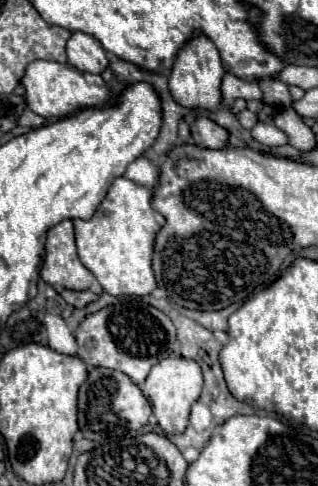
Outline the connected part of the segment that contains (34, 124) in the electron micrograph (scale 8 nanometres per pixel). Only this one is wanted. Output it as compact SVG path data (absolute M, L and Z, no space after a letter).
M25 110L19 118L17 118L17 126L29 126L29 128L39 128L39 126L43 126L45 124L45 120L41 118L41 116L37 116L37 114L33 114L31 110Z

